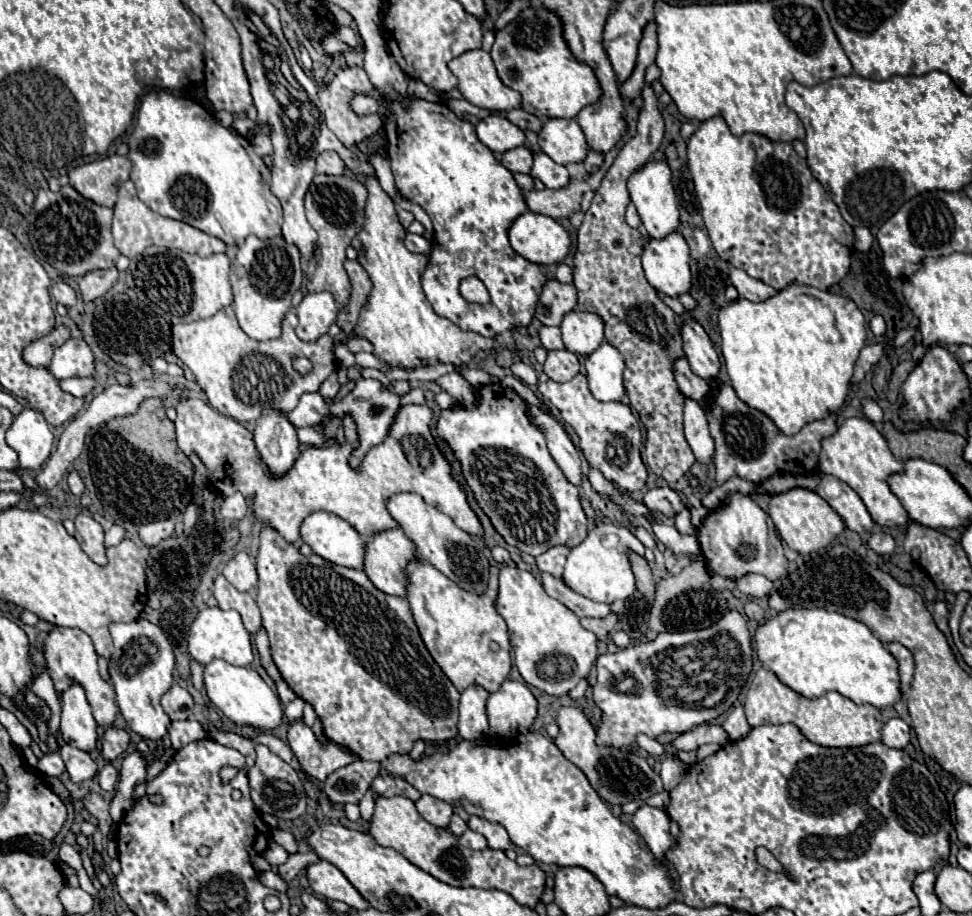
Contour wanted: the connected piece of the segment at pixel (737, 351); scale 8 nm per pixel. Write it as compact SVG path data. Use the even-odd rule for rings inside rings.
M788 286L780 290L776 298L758 304L740 298L720 310L718 326L722 336L720 350L738 398L750 408L766 414L786 436L794 436L806 424L822 420L840 410L850 390L854 364L866 342L864 314L850 298L820 290L818 298L814 298L808 296L800 286Z

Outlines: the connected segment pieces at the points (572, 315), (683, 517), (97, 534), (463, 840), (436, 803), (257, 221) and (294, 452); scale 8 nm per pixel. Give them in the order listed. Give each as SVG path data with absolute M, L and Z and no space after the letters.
M572 310L564 316L562 340L574 354L588 356L604 342L604 320L592 312Z
M682 510L682 512L674 518L674 524L676 524L676 528L678 528L680 532L686 532L686 534L692 534L692 532L694 532L694 528L692 528L692 524L690 524L690 514L688 514L688 510Z
M78 514L74 518L76 524L76 532L74 538L78 540L80 548L88 554L88 558L96 564L104 564L106 562L106 546L104 546L104 528L88 514Z
M466 830L462 836L458 836L458 842L460 842L462 846L472 848L472 850L484 850L484 848L488 848L486 842L484 842L484 838L480 838L480 834L476 834L476 832L472 832L472 830Z
M428 794L420 796L420 800L416 802L416 810L422 814L424 820L428 820L438 828L446 828L448 818L452 816L452 806L448 806L446 802L440 802L438 798L428 798Z
M168 90L148 92L140 102L134 132L128 136L128 148L128 158L132 162L130 180L136 184L138 198L150 210L186 222L220 238L228 246L242 246L248 236L266 240L282 234L282 206L270 192L270 170L260 158L256 160L254 150L244 136L224 128L200 104L178 98Z
M272 408L264 410L264 414L256 422L254 430L256 450L260 460L268 468L270 476L284 476L296 458L300 456L300 442L296 436L296 428L288 422L288 418Z

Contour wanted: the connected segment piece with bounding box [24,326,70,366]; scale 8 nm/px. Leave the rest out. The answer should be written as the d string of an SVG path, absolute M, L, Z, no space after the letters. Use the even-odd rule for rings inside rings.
M54 328L50 334L42 336L40 340L32 342L30 346L26 346L24 350L24 360L30 366L48 366L52 362L52 354L56 348L60 348L66 340L70 338L70 330L68 328Z

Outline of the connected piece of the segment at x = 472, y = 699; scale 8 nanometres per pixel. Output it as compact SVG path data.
M470 686L460 696L458 712L458 734L464 740L478 740L488 734L488 716L486 716L486 698L488 692L480 686Z

